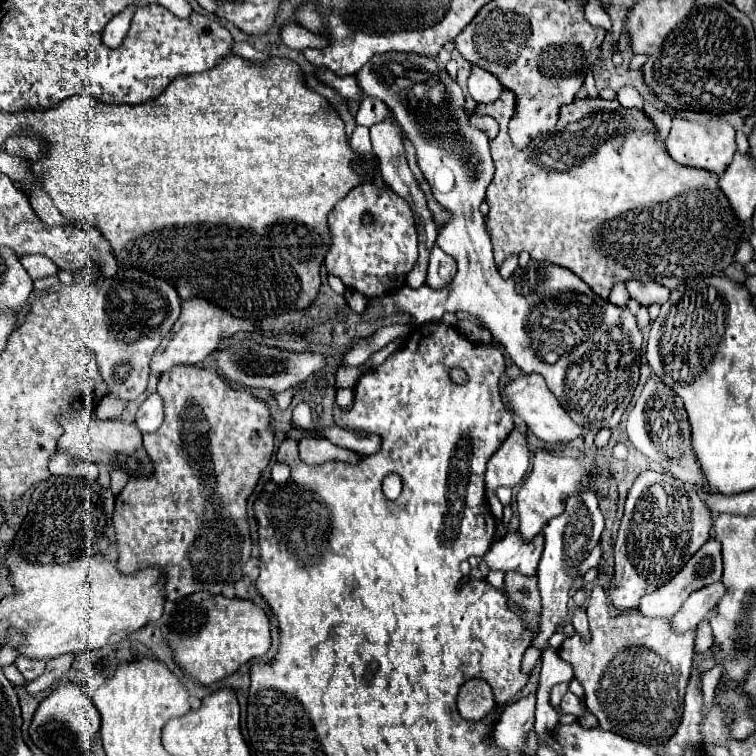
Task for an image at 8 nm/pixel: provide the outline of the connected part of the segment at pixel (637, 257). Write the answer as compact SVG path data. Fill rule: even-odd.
M504 91L502 97L496 103L478 105L474 111L470 111L470 115L488 115L488 117L494 117L500 123L498 137L494 141L490 141L490 153L492 153L492 159L494 159L494 165L496 165L496 177L492 179L492 183L490 183L490 187L486 191L486 203L490 205L490 211L486 215L486 231L488 231L488 235L492 239L494 259L496 259L498 267L510 255L520 255L522 251L528 251L532 261L556 263L558 267L570 269L596 295L608 299L608 295L610 295L610 291L612 291L612 287L616 283L626 283L626 281L632 281L632 279L636 279L636 281L656 281L656 283L660 283L660 285L664 285L664 287L668 287L672 291L672 289L684 285L688 279L694 279L694 277L716 277L732 263L736 245L744 237L744 229L736 221L732 209L728 207L728 201L726 201L724 193L718 187L718 175L714 175L710 171L704 171L704 169L692 169L692 167L678 165L668 155L666 147L656 143L654 125L646 119L646 115L642 111L624 109L618 101L604 101L600 97L576 99L570 105L560 107L558 123L554 127L556 131L550 131L546 135L540 135L540 137L532 139L526 149L514 147L514 143L512 143L512 139L508 135L508 123L514 117L514 111L516 111L516 95L512 95L512 91Z

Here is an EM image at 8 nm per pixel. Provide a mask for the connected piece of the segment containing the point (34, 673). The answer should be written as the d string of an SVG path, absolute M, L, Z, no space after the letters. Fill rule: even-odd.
M18 657L14 661L14 665L18 667L18 671L22 673L22 677L26 681L32 681L36 679L40 673L44 673L44 667L46 667L46 661L34 661L34 659L28 659L28 657Z

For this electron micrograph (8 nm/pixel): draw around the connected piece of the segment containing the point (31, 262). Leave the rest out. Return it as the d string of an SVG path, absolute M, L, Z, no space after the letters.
M26 255L26 257L20 259L20 263L24 265L24 269L28 271L28 275L30 275L34 281L57 274L59 270L56 265L54 265L48 257L44 257L44 255Z

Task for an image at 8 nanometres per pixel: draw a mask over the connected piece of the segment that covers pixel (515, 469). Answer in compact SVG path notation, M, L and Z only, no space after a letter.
M514 429L486 465L486 489L496 491L498 487L516 487L524 479L530 457L526 433Z

